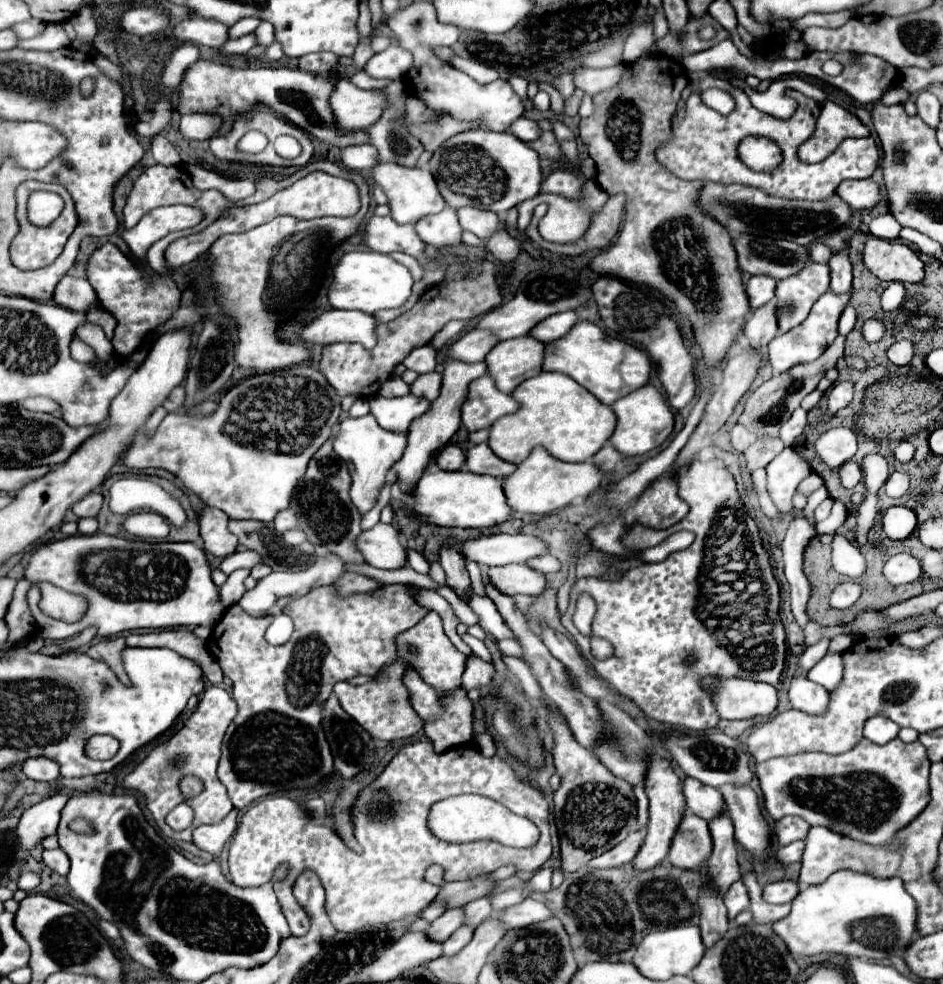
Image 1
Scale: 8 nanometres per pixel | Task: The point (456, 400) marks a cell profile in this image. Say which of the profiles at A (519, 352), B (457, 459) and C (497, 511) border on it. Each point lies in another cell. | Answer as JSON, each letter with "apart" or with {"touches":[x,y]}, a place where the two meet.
{"A":{"touches":[487,365]},"B":{"touches":[440,450]},"C":{"touches":[418,482]}}

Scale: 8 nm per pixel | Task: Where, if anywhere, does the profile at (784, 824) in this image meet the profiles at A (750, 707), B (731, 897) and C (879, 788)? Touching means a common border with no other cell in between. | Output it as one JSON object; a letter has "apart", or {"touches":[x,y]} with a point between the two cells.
{"A":"apart","B":"apart","C":{"touches":[794,815]}}

